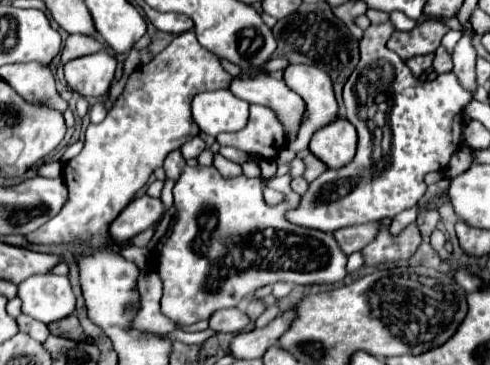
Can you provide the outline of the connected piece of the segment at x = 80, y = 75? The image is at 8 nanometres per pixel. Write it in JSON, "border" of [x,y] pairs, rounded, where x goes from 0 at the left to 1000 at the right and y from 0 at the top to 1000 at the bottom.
{"border":[[[206,137],[186,153],[165,153],[133,181],[133,219],[149,252],[173,268],[206,268],[235,214],[235,159]]]}

